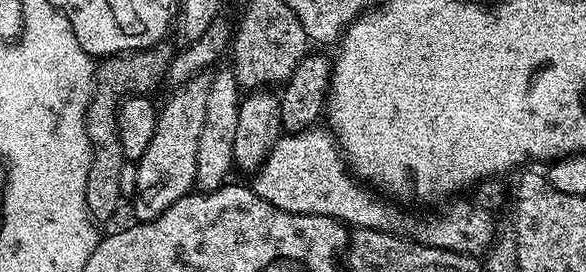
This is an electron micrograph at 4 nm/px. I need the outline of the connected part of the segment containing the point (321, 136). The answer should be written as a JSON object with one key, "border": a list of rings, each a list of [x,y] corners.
{"border":[[[313,126],[304,132],[281,135],[251,177],[252,191],[283,212],[332,216],[356,230],[391,233],[399,229],[396,228],[400,224],[399,218],[379,200],[379,195],[362,186],[352,175],[331,131],[321,128]]]}

